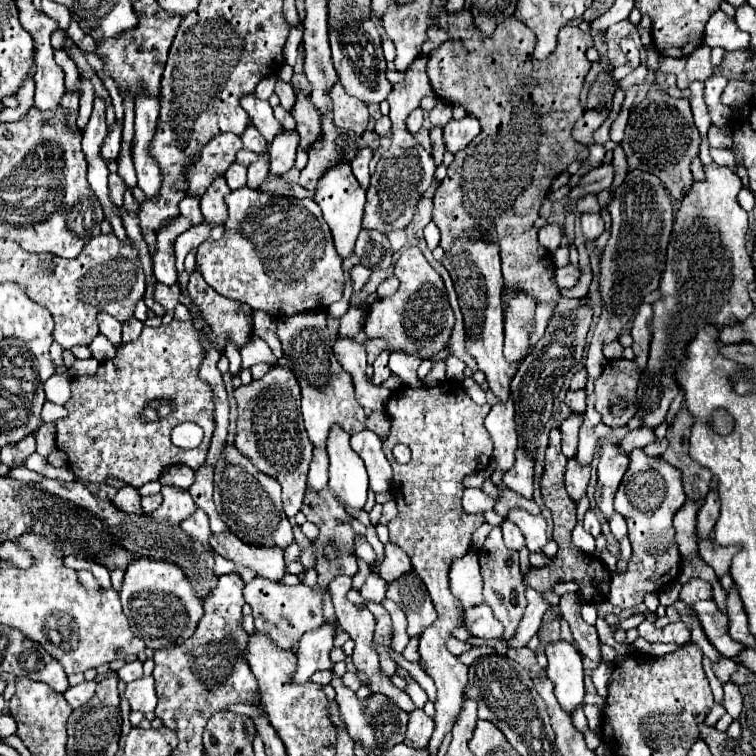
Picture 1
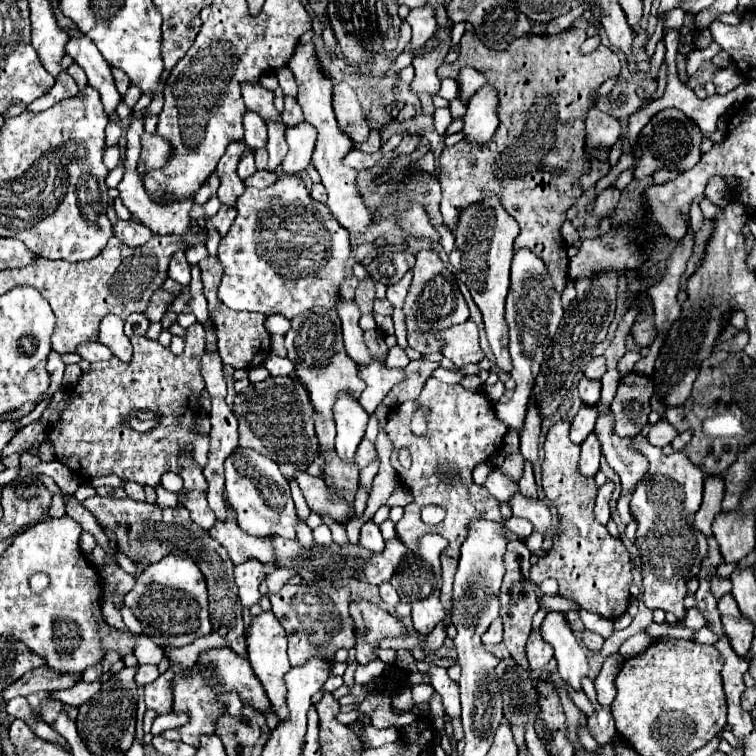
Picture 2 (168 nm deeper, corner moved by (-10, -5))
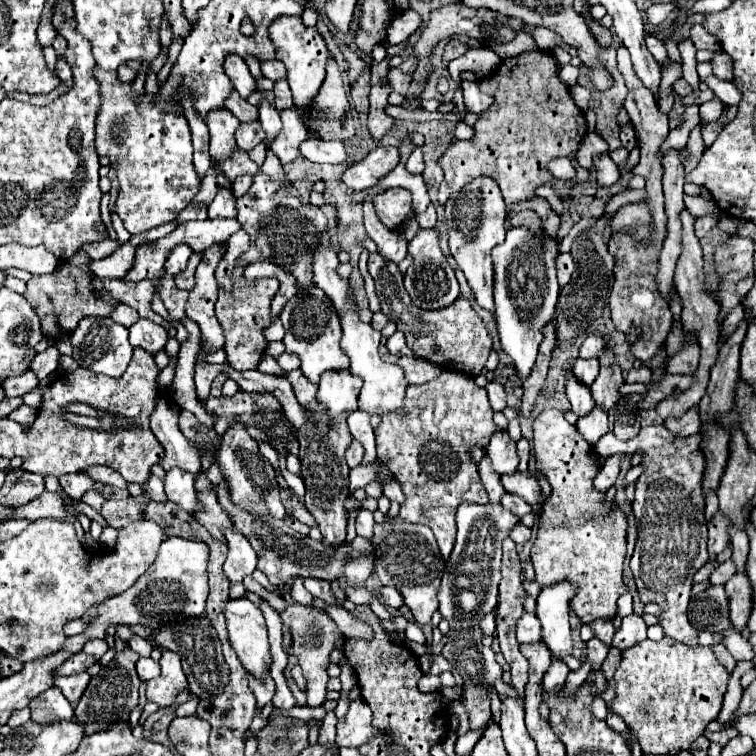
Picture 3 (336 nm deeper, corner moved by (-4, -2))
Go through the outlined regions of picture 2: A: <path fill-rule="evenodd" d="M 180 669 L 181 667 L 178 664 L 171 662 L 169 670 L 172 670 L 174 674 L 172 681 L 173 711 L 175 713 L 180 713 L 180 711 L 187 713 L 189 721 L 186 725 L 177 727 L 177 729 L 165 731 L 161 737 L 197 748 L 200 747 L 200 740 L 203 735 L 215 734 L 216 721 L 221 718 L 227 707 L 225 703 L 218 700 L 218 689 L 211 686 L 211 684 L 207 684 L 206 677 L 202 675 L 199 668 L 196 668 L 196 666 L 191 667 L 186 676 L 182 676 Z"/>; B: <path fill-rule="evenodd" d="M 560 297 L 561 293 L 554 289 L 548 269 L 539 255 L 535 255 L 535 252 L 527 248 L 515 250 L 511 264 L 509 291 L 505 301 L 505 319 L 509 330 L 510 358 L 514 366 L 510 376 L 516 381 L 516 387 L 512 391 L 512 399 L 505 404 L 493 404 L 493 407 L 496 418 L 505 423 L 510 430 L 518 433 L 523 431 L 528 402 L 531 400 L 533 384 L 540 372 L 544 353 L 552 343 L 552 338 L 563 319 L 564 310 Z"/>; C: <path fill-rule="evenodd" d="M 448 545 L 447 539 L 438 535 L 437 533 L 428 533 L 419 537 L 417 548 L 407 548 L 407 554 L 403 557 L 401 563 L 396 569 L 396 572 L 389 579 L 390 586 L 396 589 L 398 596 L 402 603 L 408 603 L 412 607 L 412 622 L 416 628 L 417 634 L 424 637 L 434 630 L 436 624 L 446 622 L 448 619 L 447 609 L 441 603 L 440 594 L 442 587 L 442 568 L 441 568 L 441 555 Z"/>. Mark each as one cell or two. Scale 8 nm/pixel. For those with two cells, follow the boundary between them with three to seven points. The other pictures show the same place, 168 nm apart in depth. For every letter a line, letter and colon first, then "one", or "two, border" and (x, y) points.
A: one
B: one
C: one

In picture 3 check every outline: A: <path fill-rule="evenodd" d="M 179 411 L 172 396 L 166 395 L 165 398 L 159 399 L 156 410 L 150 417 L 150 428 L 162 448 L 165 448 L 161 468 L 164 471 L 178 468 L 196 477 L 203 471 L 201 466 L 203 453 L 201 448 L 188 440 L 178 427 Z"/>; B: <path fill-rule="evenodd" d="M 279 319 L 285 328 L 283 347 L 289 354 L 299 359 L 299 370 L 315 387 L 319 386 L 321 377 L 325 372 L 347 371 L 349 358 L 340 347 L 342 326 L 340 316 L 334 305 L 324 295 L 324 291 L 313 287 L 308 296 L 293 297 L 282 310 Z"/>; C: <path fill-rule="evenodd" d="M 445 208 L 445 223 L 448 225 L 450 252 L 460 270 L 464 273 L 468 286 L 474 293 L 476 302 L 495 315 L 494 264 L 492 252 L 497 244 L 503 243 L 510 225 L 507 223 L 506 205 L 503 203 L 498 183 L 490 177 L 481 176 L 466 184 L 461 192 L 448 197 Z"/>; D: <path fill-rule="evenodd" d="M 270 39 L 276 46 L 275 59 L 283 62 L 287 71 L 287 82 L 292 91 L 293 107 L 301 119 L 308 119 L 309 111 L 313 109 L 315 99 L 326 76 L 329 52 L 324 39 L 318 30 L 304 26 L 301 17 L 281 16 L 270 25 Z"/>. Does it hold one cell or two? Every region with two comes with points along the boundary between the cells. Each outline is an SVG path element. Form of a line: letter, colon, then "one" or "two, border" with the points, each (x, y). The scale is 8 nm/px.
A: one
B: one
C: one
D: one

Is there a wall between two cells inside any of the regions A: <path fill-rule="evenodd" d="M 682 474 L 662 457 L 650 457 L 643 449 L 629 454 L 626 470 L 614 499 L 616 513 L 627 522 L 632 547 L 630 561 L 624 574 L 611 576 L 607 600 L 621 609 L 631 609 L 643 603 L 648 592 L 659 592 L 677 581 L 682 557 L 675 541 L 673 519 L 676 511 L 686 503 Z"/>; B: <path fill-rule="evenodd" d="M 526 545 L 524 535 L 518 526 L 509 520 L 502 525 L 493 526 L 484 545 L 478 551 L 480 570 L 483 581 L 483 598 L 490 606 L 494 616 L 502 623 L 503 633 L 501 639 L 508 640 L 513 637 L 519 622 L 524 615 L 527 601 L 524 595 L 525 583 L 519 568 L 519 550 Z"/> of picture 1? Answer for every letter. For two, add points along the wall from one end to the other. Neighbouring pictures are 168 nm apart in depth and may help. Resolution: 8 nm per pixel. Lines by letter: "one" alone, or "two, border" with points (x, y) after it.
A: one
B: two, border (501, 525), (502, 541), (507, 547), (517, 552)

